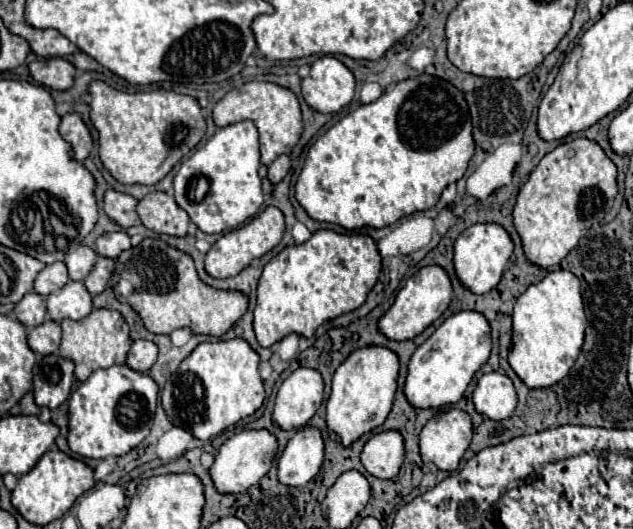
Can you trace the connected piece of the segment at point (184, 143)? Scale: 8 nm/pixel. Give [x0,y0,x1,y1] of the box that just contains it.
[91,80,207,184]

